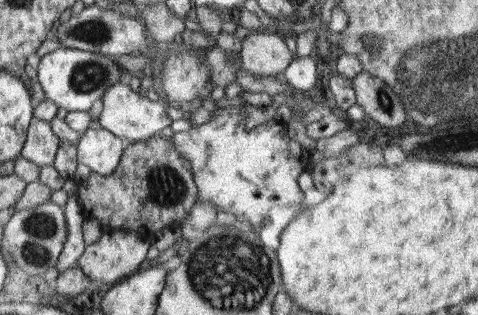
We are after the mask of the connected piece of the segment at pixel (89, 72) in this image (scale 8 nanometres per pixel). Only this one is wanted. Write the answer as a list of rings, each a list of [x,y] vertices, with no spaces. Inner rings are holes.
[[[61,48],[41,57],[37,70],[37,80],[43,87],[46,99],[54,102],[58,108],[71,111],[88,111],[93,102],[102,99],[107,88],[123,84],[128,80],[114,61],[113,56],[99,52],[87,52],[77,48]]]

